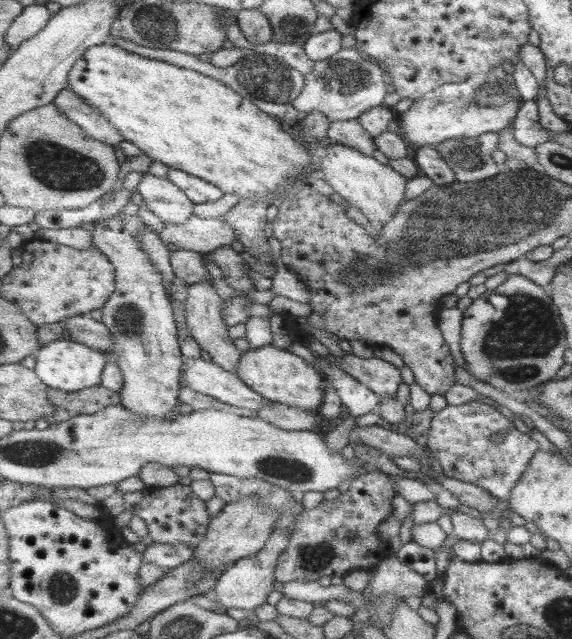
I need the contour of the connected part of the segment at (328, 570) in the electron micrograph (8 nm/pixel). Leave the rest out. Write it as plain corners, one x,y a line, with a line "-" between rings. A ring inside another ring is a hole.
373,471
353,480
348,492
337,500
325,499
317,508
305,509
289,548
281,555
278,580
284,584
294,580
315,582
323,576
345,576
351,571
377,569
392,555
381,536
381,527
393,514
393,500
397,495
395,478

